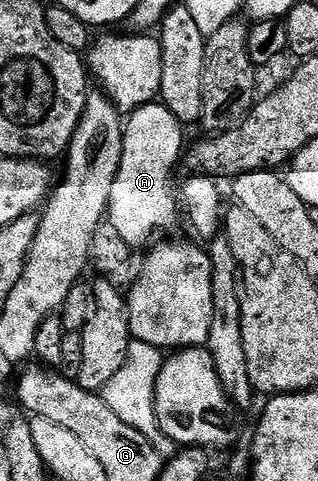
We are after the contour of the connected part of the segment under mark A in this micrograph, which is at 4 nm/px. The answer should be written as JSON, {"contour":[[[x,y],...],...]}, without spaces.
{"contour":[[[156,101],[130,112],[122,139],[122,159],[113,192],[110,193],[107,221],[118,230],[132,249],[143,246],[155,233],[173,228],[179,218],[173,169],[182,158],[184,126],[167,106]]]}

